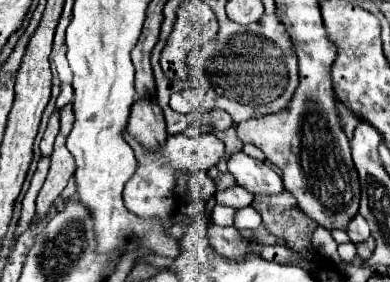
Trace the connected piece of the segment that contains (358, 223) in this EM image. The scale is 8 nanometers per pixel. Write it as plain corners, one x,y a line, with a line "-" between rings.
358,214
354,220
352,220
352,224
348,226
348,236
350,236
350,240
354,242
354,244
360,244
360,242
366,242
368,240
368,236
370,236
370,228
368,228
368,222

